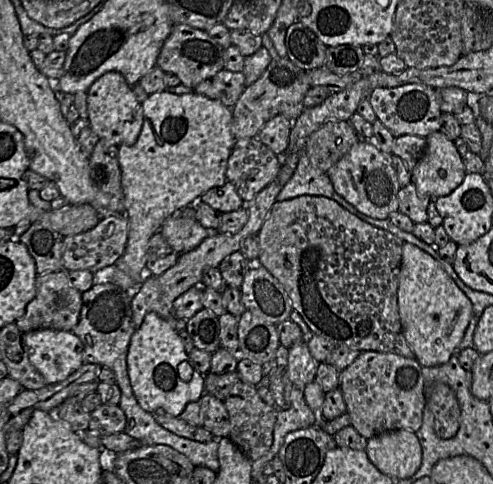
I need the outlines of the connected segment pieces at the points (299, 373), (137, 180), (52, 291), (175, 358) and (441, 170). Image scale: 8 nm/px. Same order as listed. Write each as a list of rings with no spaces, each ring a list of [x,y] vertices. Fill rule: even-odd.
[[[307,342],[296,343],[289,349],[287,369],[294,387],[304,390],[315,380],[318,366],[319,362],[311,355]]]
[[[165,91],[156,92],[150,94],[148,98],[142,103],[143,108],[143,125],[137,142],[132,146],[120,145],[118,153],[118,161],[121,170],[121,185],[123,189],[125,207],[126,207],[126,217],[129,222],[129,233],[128,241],[126,244],[125,251],[123,255],[115,262],[115,270],[112,275],[113,284],[119,286],[120,288],[133,292],[138,287],[141,286],[143,281],[148,276],[153,276],[146,268],[146,253],[148,249],[148,243],[150,238],[154,233],[159,231],[163,221],[172,215],[178,209],[184,208],[186,206],[194,206],[200,200],[200,197],[213,187],[222,186],[227,182],[226,170],[228,165],[228,159],[235,145],[235,138],[232,134],[232,109],[225,106],[219,100],[210,99],[204,95],[192,93],[192,94],[172,94]]]
[[[60,270],[36,277],[36,294],[27,304],[25,313],[15,321],[25,333],[33,330],[56,329],[71,331],[79,321],[82,307],[82,293],[71,283],[68,271]]]
[[[155,312],[147,313],[140,327],[132,334],[126,361],[134,396],[141,408],[149,413],[164,412],[178,417],[189,402],[199,401],[204,394],[204,375],[186,353],[176,328]]]
[[[440,131],[426,136],[426,141],[424,154],[411,172],[411,182],[419,194],[428,195],[434,200],[455,190],[463,182],[467,172],[454,141],[448,139]]]

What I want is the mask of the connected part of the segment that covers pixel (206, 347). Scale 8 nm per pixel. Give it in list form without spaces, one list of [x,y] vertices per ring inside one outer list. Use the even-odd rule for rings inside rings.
[[[202,308],[188,319],[186,331],[196,348],[213,354],[220,346],[220,324],[218,316]]]

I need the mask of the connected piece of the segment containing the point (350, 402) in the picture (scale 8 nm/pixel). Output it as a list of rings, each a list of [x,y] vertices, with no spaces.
[[[366,351],[341,371],[340,388],[347,413],[360,435],[368,440],[387,431],[409,429],[417,432],[420,429],[426,405],[422,367],[416,358]]]

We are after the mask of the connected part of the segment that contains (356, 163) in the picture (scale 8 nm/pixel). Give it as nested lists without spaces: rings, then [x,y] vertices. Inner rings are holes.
[[[359,140],[327,171],[334,190],[359,212],[384,220],[398,211],[398,192],[401,189],[391,155],[382,152],[373,141]]]

